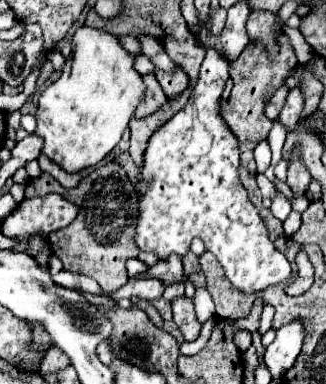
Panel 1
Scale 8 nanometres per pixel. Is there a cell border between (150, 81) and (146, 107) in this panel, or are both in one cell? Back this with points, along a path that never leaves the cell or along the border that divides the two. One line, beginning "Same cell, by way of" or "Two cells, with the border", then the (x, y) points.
Same cell, by way of (148, 95)

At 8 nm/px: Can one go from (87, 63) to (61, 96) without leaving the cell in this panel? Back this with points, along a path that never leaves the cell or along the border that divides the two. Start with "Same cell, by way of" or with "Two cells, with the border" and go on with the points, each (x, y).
Same cell, by way of (79, 81)

